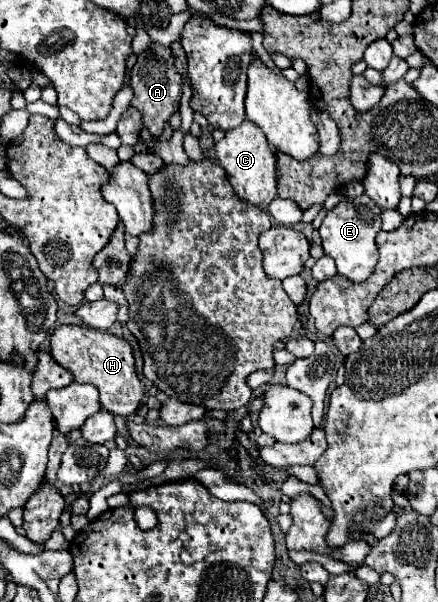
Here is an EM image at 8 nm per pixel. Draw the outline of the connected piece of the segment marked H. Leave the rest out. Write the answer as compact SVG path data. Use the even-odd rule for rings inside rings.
M59 326L51 336L51 356L67 368L77 382L89 382L99 390L101 406L115 416L131 416L137 412L145 386L137 376L133 350L127 340L111 334L99 332L85 326Z

